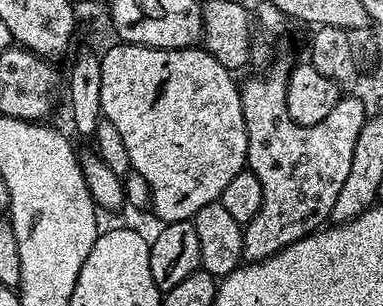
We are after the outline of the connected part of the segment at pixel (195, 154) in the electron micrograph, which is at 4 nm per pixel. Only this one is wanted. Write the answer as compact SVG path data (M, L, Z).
M115 43L115 48L110 48L101 53L102 69L100 70L100 106L103 117L116 126L120 138L124 138L124 147L128 150L130 167L144 176L144 181L150 187L150 203L152 211L162 219L162 222L171 224L181 220L190 220L201 208L215 203L221 197L224 186L236 178L247 167L246 155L248 154L248 130L244 122L244 106L239 81L234 81L231 69L226 68L207 52L205 47L191 46L188 48L149 48L139 44Z

